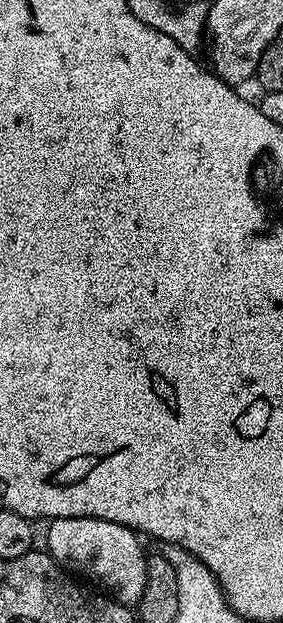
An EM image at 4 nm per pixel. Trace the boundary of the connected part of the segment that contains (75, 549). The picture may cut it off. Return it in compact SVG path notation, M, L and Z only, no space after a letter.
M60 518L49 521L47 528L50 529L46 532L45 551L49 552L50 557L57 564L62 565L67 572L95 580L99 584L99 586L97 585L99 589L105 590L118 603L127 606L137 605L138 599L146 594L147 553L142 552L141 542L143 543L143 541L140 539L139 533L120 526L116 522L108 522L100 518Z

